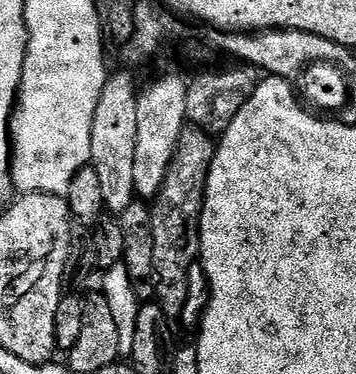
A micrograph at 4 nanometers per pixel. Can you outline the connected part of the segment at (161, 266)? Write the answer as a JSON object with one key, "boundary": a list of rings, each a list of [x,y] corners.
{"boundary":[[[193,126],[183,128],[176,154],[172,154],[172,162],[168,166],[168,174],[164,174],[164,186],[160,186],[152,201],[150,217],[152,238],[156,242],[156,247],[152,249],[156,303],[164,310],[164,314],[171,318],[177,318],[181,314],[182,307],[190,296],[189,268],[193,264],[195,267],[200,256],[198,231],[215,147],[216,140],[211,133]]]}

